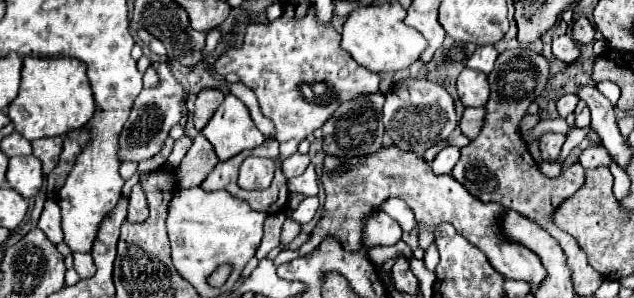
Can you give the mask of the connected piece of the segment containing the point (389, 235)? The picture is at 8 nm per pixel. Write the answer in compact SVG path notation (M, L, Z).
M381 210L379 212L373 212L367 222L365 222L365 244L371 248L371 246L395 246L399 240L401 240L401 226L389 216L389 214L383 214Z

